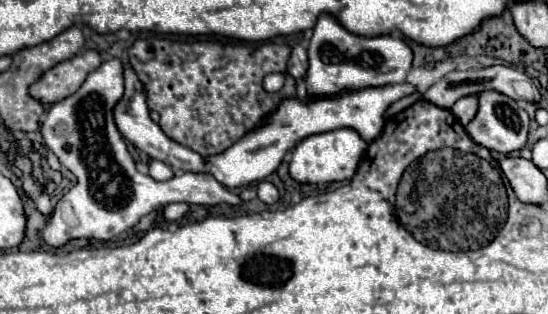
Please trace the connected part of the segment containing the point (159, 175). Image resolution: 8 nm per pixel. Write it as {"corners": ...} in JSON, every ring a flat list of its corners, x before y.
{"corners":[[151,159,149,161,149,175,155,179,155,181,167,181,173,177,173,169,163,163,163,161,157,161,157,159]]}

